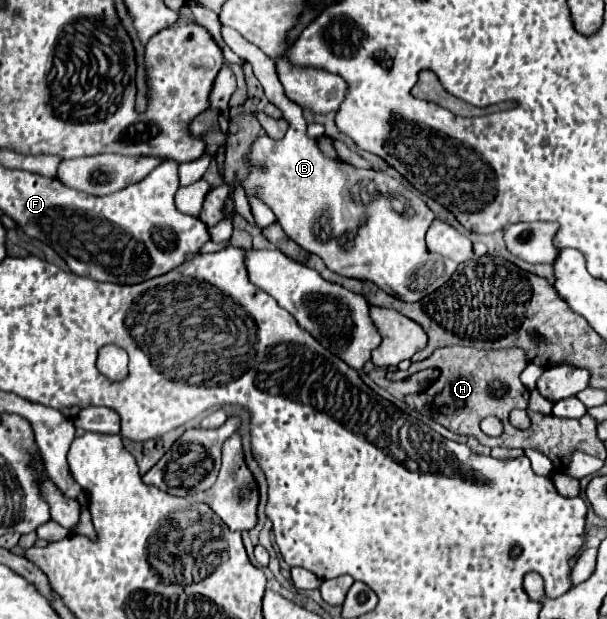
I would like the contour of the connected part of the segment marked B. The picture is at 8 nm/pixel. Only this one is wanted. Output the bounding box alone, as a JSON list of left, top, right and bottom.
[242,97,456,301]

